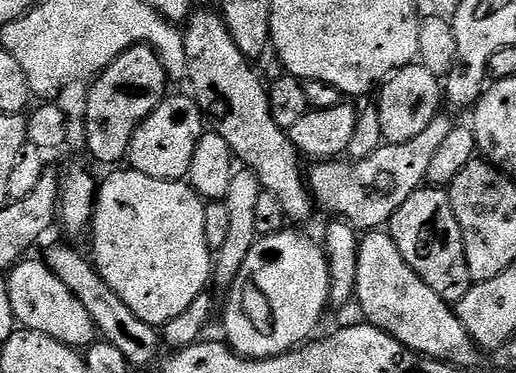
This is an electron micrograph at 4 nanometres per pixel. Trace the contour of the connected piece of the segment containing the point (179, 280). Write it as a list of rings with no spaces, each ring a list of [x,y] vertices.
[[[120,168],[99,182],[90,226],[90,257],[101,279],[126,307],[130,307],[130,311],[134,311],[134,315],[138,315],[138,319],[153,327],[163,327],[170,319],[182,315],[182,311],[209,288],[212,280],[214,253],[206,243],[205,202],[191,184],[184,181],[150,179],[150,175],[142,175],[137,169]]]

